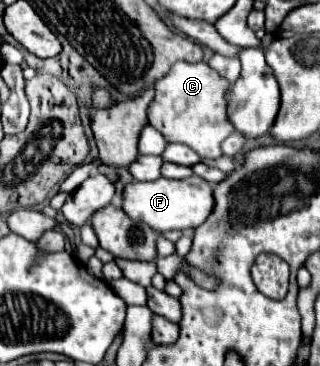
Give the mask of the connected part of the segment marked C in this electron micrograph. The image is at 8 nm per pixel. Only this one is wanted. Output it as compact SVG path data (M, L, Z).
M174 63L170 73L156 83L156 97L148 107L148 123L158 129L168 143L192 147L202 159L218 159L220 143L234 131L226 117L226 91L230 83L206 63Z

